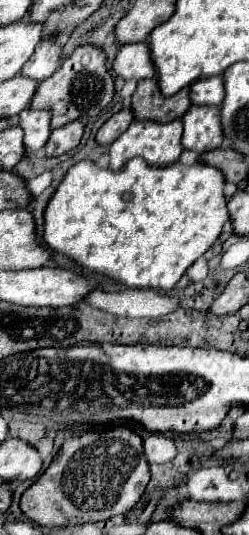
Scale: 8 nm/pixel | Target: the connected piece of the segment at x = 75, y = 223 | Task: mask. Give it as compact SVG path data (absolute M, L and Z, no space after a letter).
M134 157L130 159L122 169L118 171L110 171L110 169L102 169L98 167L94 161L80 161L74 167L68 169L66 177L62 179L62 183L58 185L54 197L50 199L46 213L44 213L44 243L56 251L56 253L64 253L70 259L74 259L78 265L86 267L90 273L98 273L100 277L114 281L114 283L122 283L126 287L138 287L138 289L158 289L164 293L170 293L174 289L174 285L180 281L180 277L186 273L186 269L198 259L202 257L212 245L214 241L220 237L224 223L230 221L230 213L226 207L226 195L224 195L224 175L218 167L206 165L202 161L196 161L192 165L184 165L180 161L166 165L166 167L152 167L148 165L142 157Z

